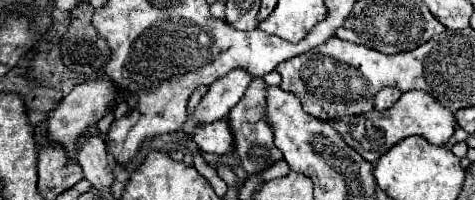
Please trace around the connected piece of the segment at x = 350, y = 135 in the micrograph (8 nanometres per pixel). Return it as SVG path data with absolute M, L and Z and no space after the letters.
M407 91L401 95L401 101L397 101L391 109L387 111L369 111L365 115L347 115L337 121L331 121L333 129L337 129L345 143L355 149L361 157L365 157L371 165L379 161L381 155L385 155L397 141L405 137L419 135L427 139L431 145L445 145L451 141L455 133L455 115L437 103L429 93L423 91Z

